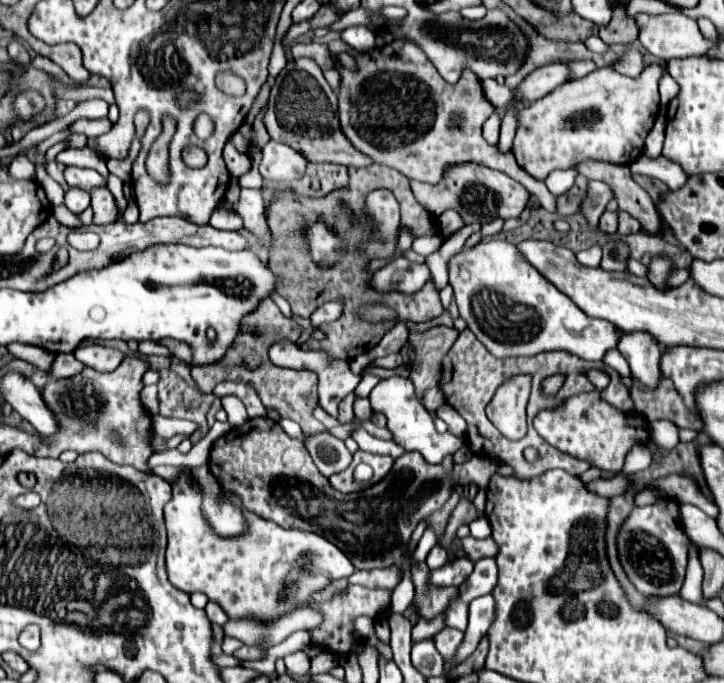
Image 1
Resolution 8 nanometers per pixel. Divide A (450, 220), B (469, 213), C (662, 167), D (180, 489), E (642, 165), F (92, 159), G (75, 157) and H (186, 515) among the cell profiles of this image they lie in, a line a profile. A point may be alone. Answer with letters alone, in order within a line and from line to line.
A
B
C E
D H
F G

